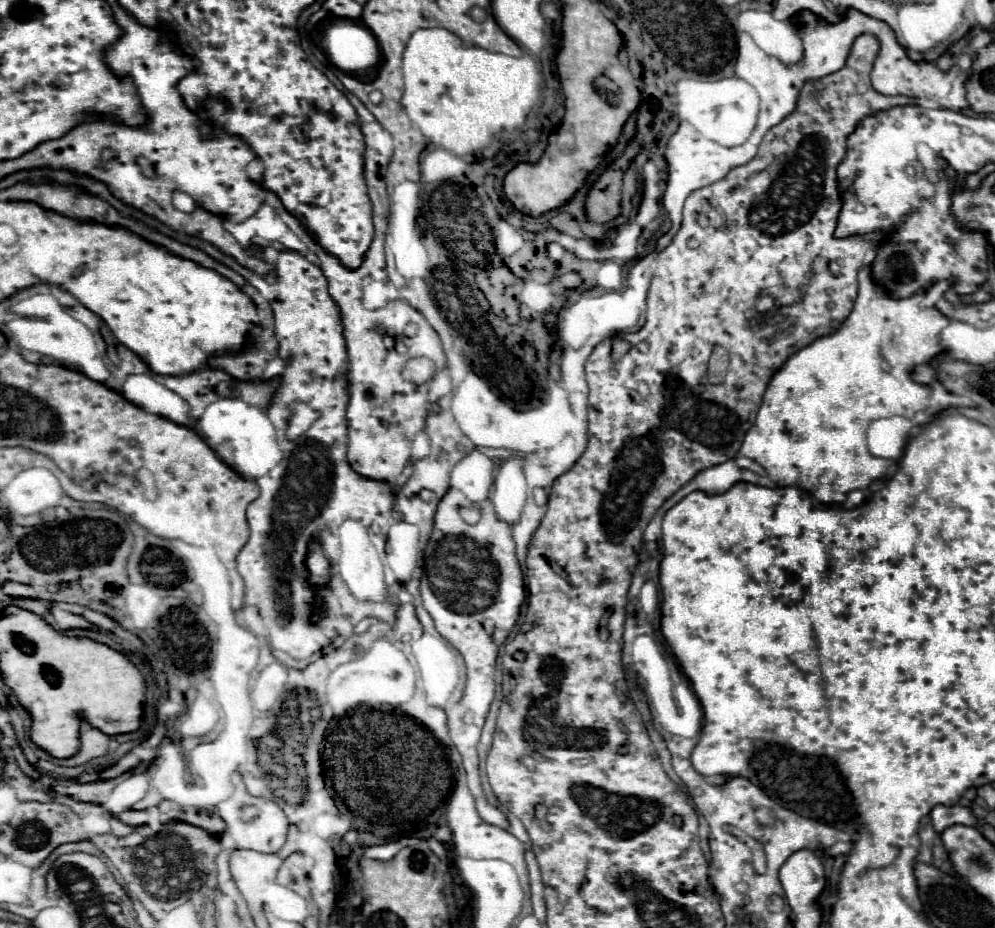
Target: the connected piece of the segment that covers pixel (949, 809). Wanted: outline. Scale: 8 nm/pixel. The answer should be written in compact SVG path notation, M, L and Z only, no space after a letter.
M934 806L932 812L930 812L930 818L932 818L932 824L936 828L936 832L942 832L944 828L948 826L954 826L954 824L966 824L966 826L976 826L976 816L970 808L966 806Z

